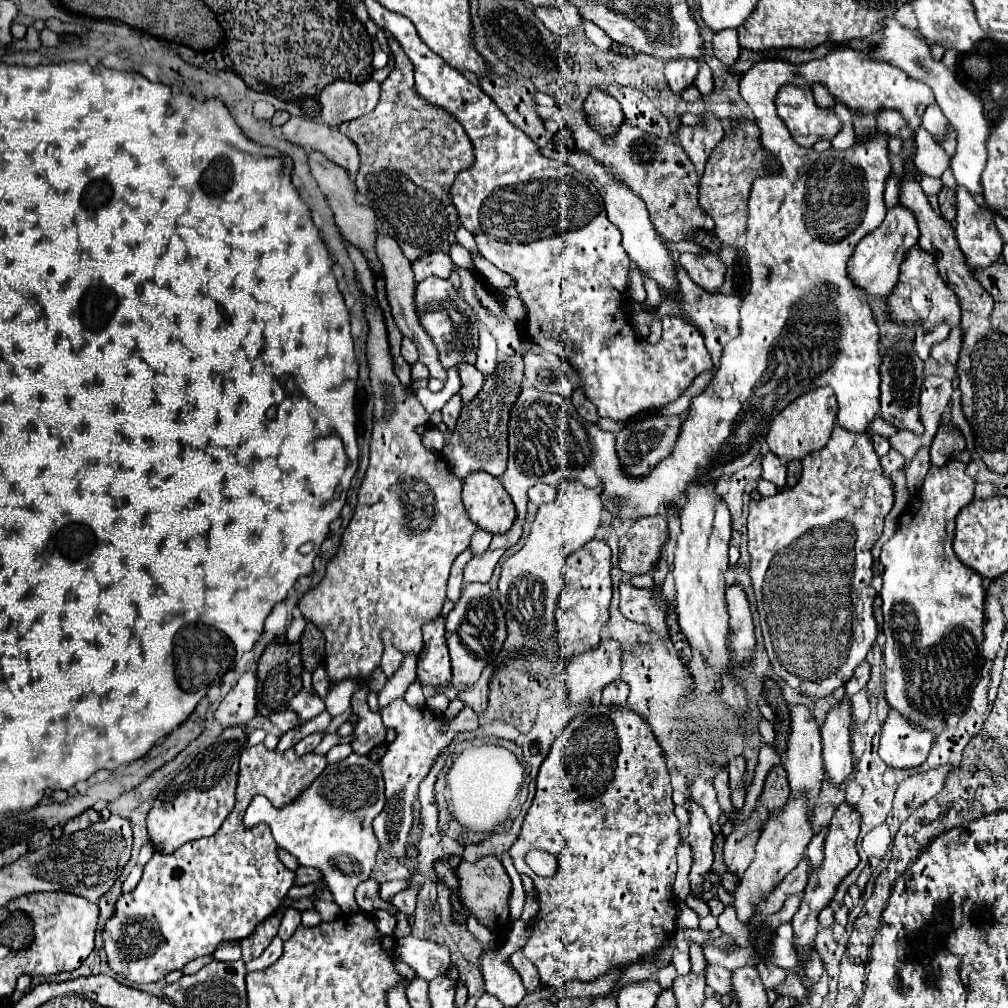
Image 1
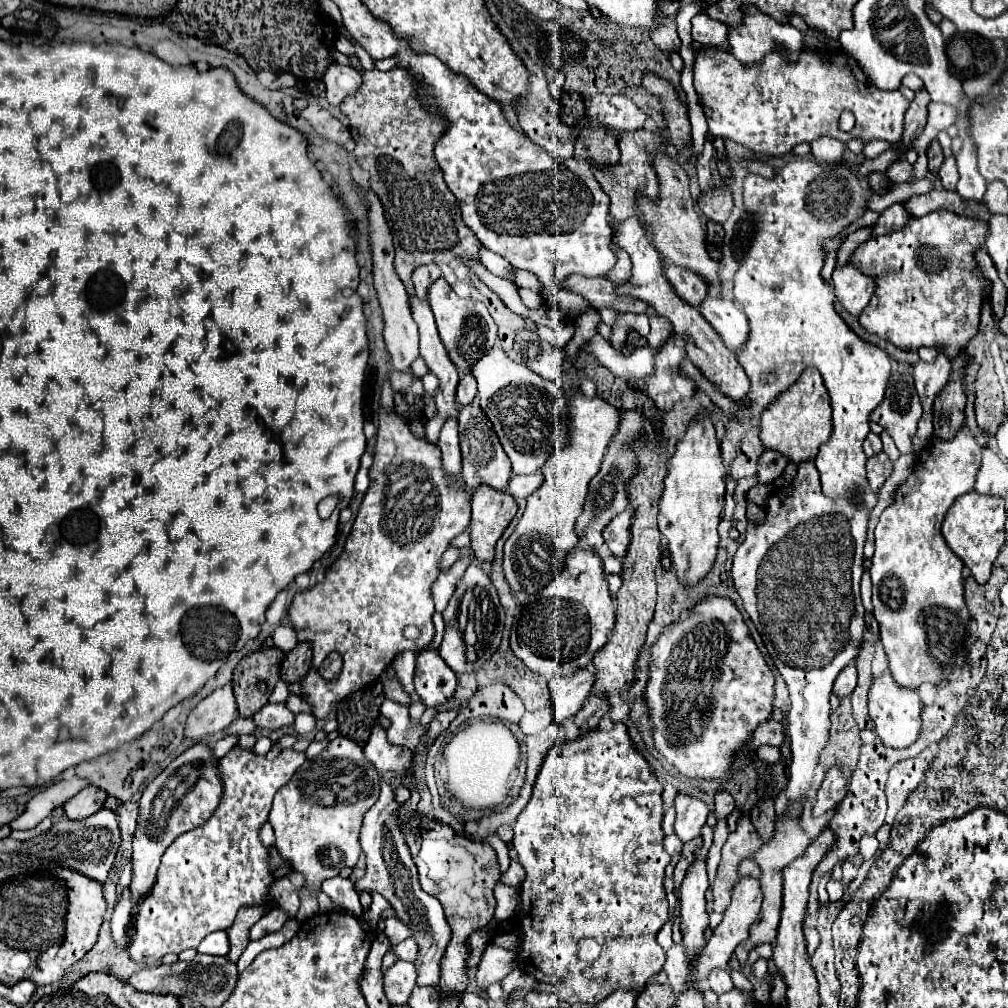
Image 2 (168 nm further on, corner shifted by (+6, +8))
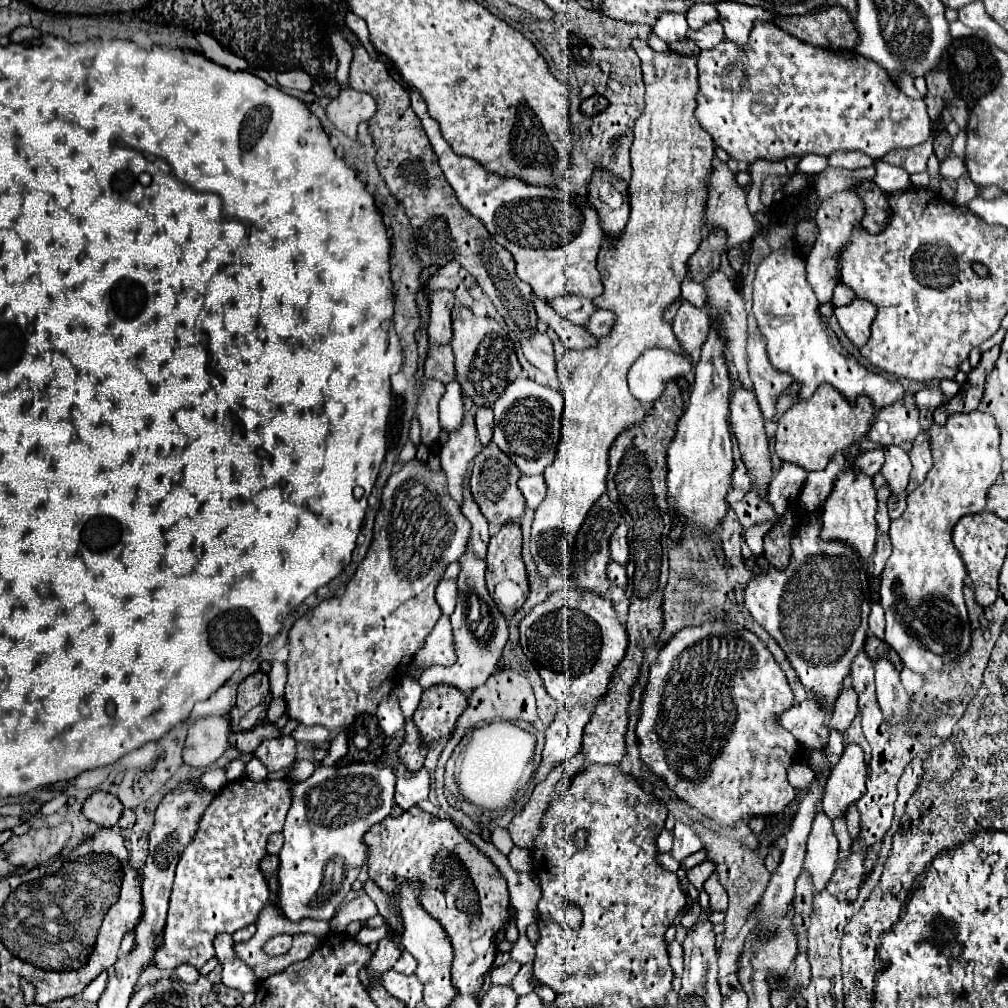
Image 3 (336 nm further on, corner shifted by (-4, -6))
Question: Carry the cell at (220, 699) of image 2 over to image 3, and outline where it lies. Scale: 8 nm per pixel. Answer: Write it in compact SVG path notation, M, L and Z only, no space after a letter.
M211 716L197 720L189 728L183 750L183 762L191 768L205 768L213 764L225 752L227 738L229 738L227 718Z

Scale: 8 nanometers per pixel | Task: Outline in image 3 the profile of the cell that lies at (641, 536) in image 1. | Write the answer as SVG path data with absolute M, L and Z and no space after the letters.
M619 524L609 540L609 552L611 558L619 564L627 564L629 560L629 544L627 544L627 526Z

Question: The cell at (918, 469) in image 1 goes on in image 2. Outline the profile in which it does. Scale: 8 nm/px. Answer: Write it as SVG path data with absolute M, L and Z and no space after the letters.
M895 362L895 370L891 372L887 390L885 390L885 398L883 402L871 412L871 420L881 424L889 436L895 440L897 448L901 450L901 454L915 454L913 448L913 434L917 430L917 422L921 418L921 402L913 384L913 366L907 362Z

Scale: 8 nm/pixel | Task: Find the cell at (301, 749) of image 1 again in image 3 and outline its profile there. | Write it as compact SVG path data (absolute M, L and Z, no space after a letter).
M291 736L263 740L253 754L269 772L277 772L281 768L289 768L295 762L295 740Z

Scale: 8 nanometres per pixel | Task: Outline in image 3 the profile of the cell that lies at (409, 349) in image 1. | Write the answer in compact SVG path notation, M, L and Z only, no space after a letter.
M425 380L425 390L419 398L417 419L421 428L421 442L431 448L439 438L439 400L445 394L445 386L437 380Z

